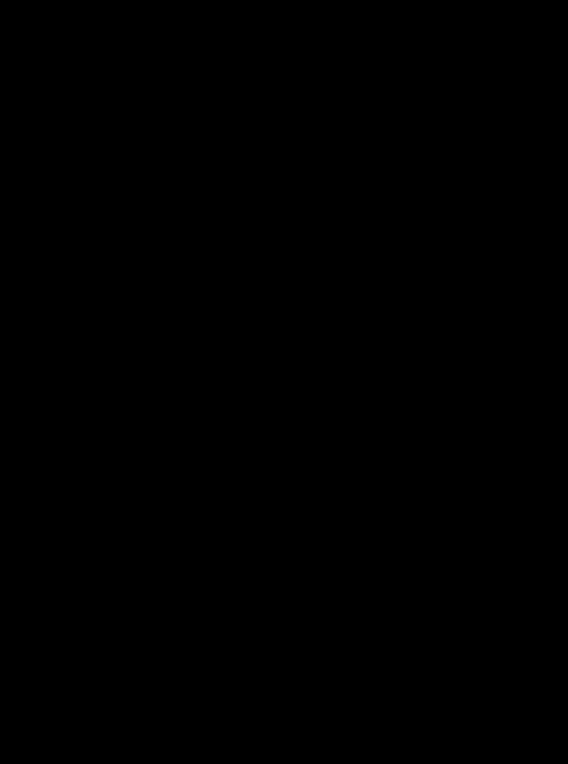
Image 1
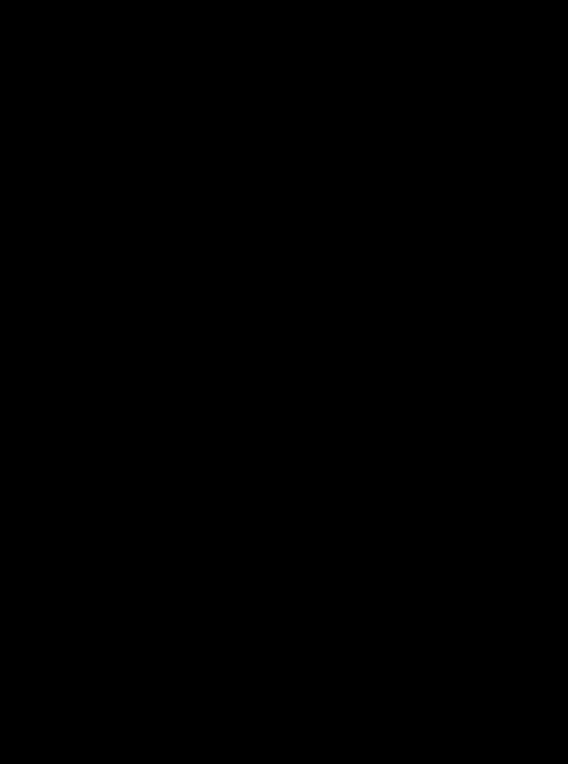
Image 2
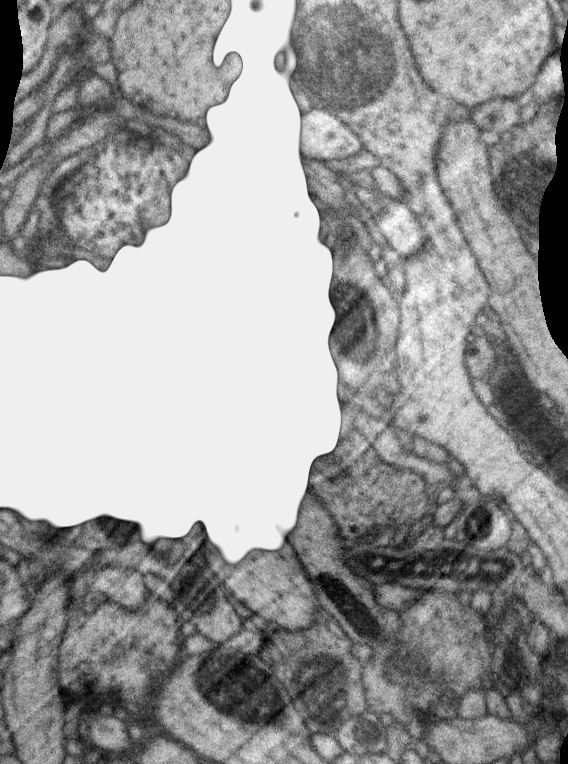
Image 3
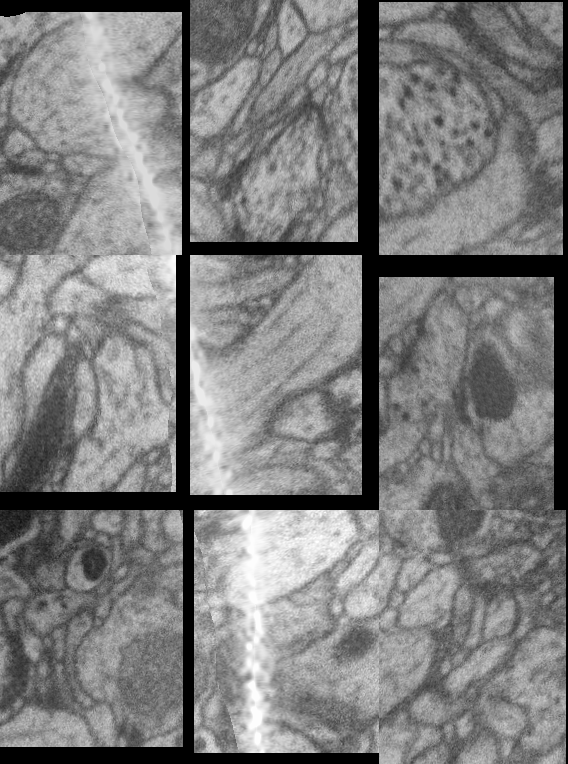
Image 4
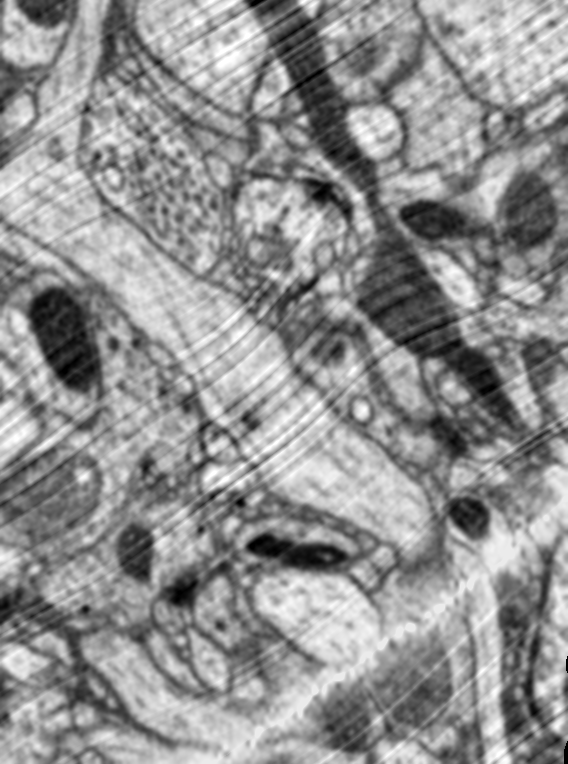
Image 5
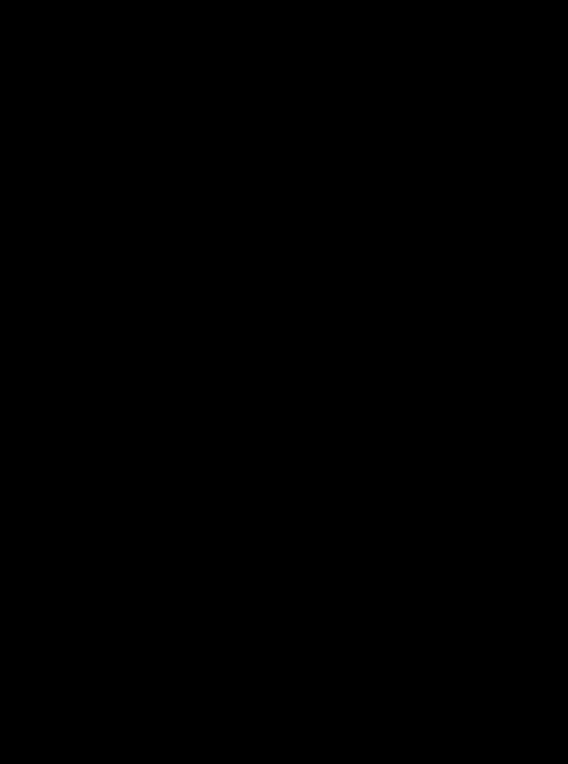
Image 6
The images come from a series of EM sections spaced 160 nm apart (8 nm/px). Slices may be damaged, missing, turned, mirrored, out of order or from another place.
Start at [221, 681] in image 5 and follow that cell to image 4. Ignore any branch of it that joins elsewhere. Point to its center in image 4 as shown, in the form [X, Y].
[370, 598]

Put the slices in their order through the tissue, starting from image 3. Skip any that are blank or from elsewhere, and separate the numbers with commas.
3, 4, 5

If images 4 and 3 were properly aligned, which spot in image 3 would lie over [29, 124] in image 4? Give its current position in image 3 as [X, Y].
[533, 66]

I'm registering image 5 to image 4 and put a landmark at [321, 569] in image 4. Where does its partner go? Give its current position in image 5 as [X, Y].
[271, 624]

